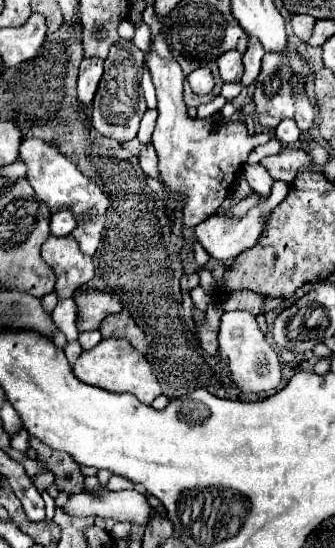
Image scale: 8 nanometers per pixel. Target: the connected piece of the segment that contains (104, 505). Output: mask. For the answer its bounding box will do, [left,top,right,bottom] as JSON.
[64,491,152,525]

